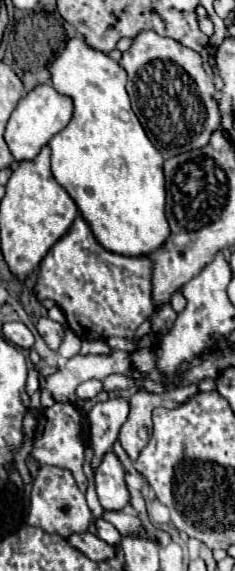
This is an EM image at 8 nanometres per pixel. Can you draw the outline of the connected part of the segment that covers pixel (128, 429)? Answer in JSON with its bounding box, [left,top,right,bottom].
[119,383,198,459]

